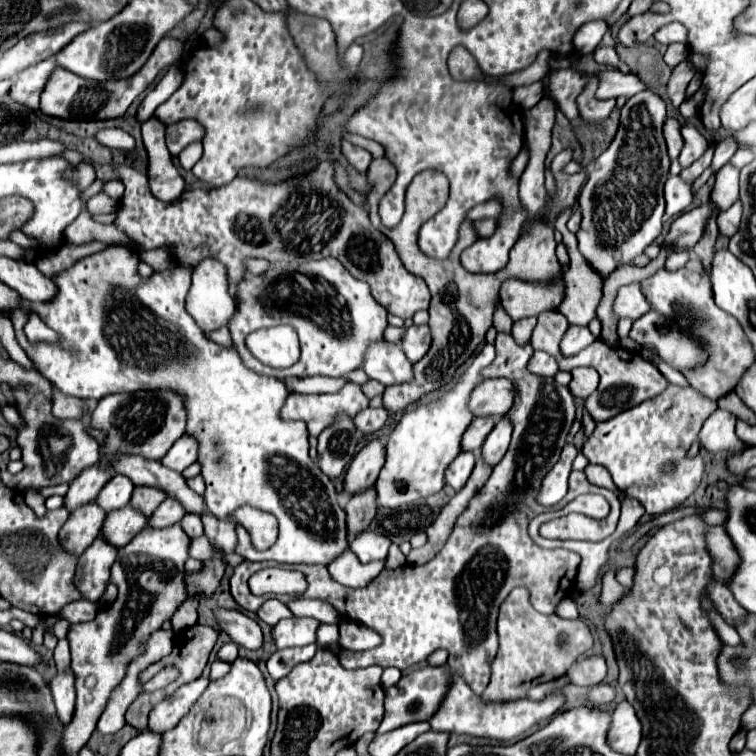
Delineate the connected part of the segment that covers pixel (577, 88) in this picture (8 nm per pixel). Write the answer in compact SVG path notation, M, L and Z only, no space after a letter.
M561 68L561 70L551 70L549 74L549 86L547 94L557 100L559 110L569 118L577 118L577 104L575 98L581 94L585 86L585 76L579 70L573 68Z

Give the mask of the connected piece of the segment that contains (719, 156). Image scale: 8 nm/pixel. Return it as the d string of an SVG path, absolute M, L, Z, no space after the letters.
M733 136L721 140L721 142L717 144L717 150L715 150L715 156L713 156L713 162L711 162L713 170L723 168L723 166L729 162L729 158L735 154L737 148L739 148L739 142L737 142Z

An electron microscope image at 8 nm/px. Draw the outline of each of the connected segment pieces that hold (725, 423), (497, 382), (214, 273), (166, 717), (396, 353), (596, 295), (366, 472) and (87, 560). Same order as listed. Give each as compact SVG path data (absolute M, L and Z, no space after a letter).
M715 410L699 430L699 444L709 452L741 452L747 448L735 434L735 416L727 410Z
M487 378L477 384L469 398L473 416L503 416L513 404L513 384L505 378Z
M205 260L193 270L185 308L205 334L227 326L235 314L235 302L229 296L227 286L227 270L221 262Z
M201 676L185 686L179 686L169 698L165 698L165 702L153 706L153 710L149 712L149 730L163 734L175 728L177 722L189 712L189 706L193 706L193 702L205 692L207 684L209 680Z
M385 340L369 346L363 370L369 374L369 378L385 386L411 382L415 378L413 364L407 360L405 352L397 344Z
M567 236L563 240L567 246L571 266L565 270L565 296L557 310L569 320L569 324L587 326L595 318L595 308L601 300L601 286L603 278L577 250L577 242Z
M379 440L369 442L347 468L343 484L343 492L347 494L347 498L369 490L375 484L383 464L385 464L385 446Z
M101 536L81 554L75 572L75 588L89 602L97 602L109 582L109 570L115 562L117 548L109 546Z

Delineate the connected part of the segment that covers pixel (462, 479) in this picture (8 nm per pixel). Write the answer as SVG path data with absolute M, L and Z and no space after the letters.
M461 452L461 454L449 464L449 468L447 468L447 472L445 472L445 482L447 482L449 486L453 486L455 490L461 490L461 488L465 486L467 478L469 478L473 466L475 466L475 454L473 454L473 452Z

